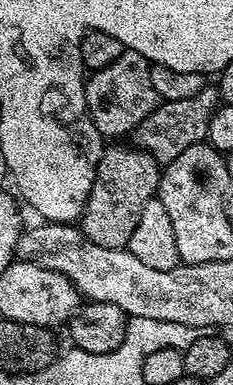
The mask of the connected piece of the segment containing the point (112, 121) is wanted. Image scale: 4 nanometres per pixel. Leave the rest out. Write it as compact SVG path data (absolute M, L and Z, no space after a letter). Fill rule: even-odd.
M126 51L118 56L113 63L100 70L92 72L86 78L82 88L87 100L87 114L91 116L91 121L97 127L97 131L107 139L123 139L126 135L134 134L137 123L145 119L145 115L152 113L161 104L157 91L153 91L153 79L151 78L151 62L145 59L145 55Z

